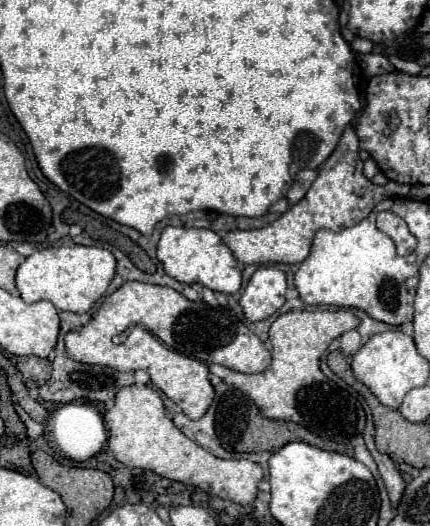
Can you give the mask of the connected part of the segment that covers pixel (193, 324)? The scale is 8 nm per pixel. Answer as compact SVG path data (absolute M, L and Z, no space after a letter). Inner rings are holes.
M124 282L114 294L104 298L96 316L80 332L72 330L64 340L66 352L72 360L108 366L120 372L146 370L154 386L176 402L192 420L202 418L214 400L214 388L208 380L208 366L204 362L218 362L226 368L254 374L264 372L272 360L262 340L252 334L232 310L212 308L200 300L190 302L174 288L144 282ZM132 324L140 324L148 332L136 326L122 344L114 346L114 336L122 334ZM156 336L172 350L166 348Z

